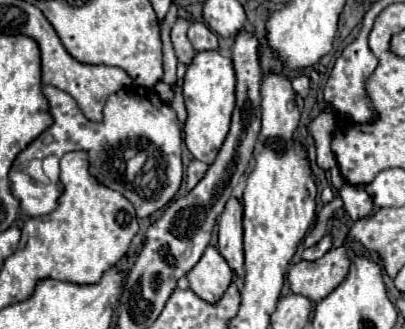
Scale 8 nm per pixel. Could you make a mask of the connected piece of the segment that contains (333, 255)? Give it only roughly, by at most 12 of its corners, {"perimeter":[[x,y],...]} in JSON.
{"perimeter":[[347,247],[295,263],[291,293],[325,299],[349,271]]}

